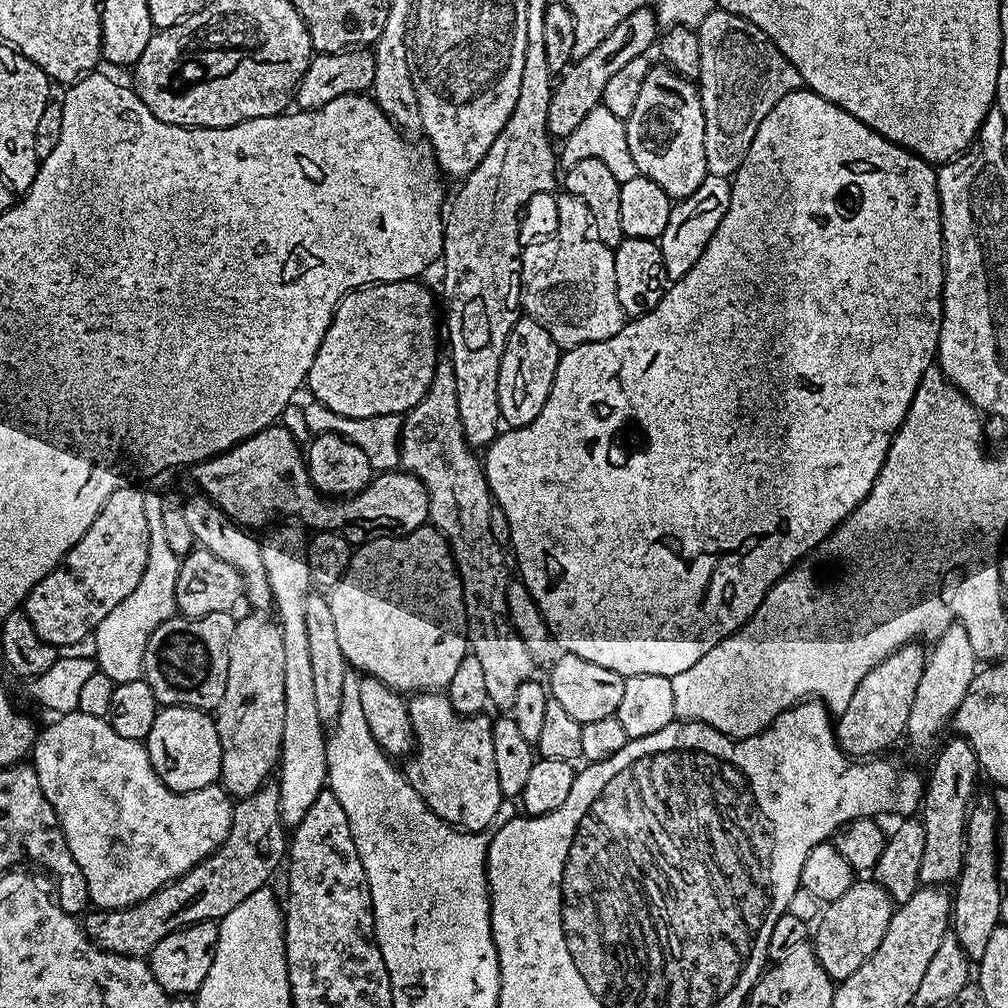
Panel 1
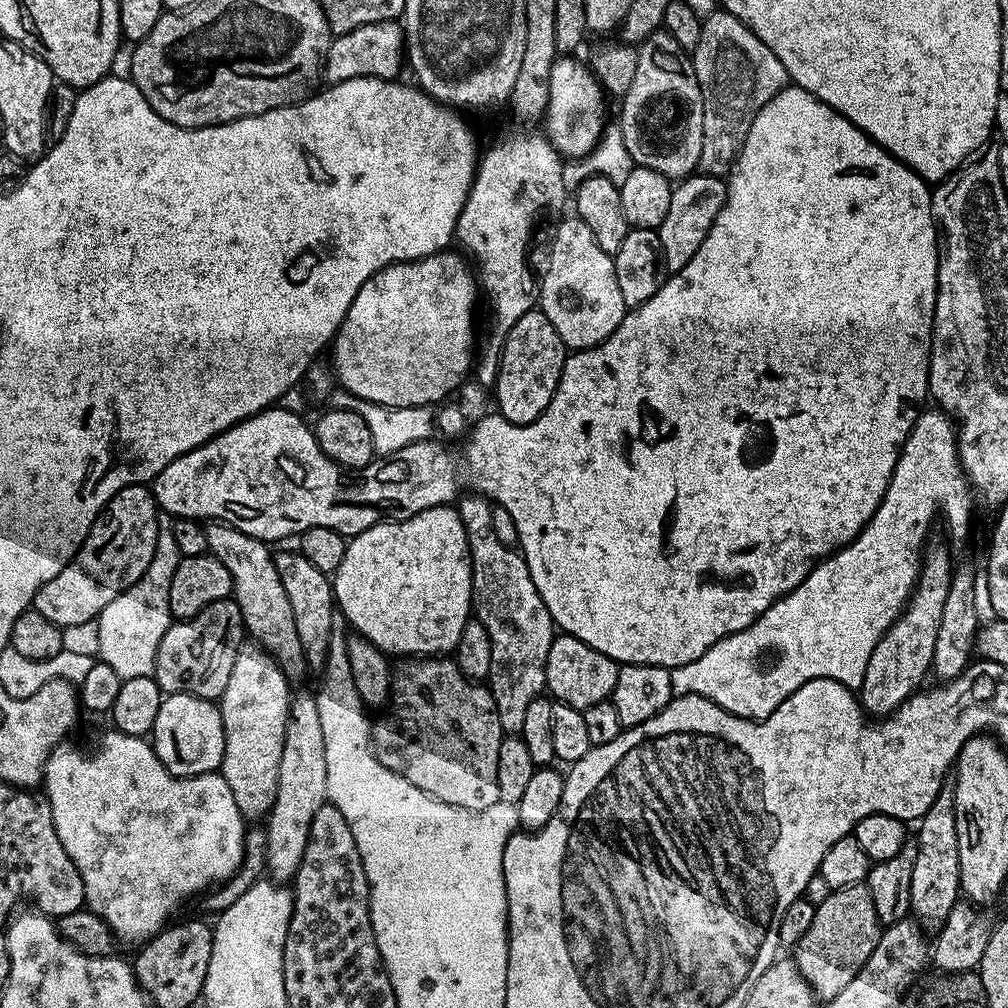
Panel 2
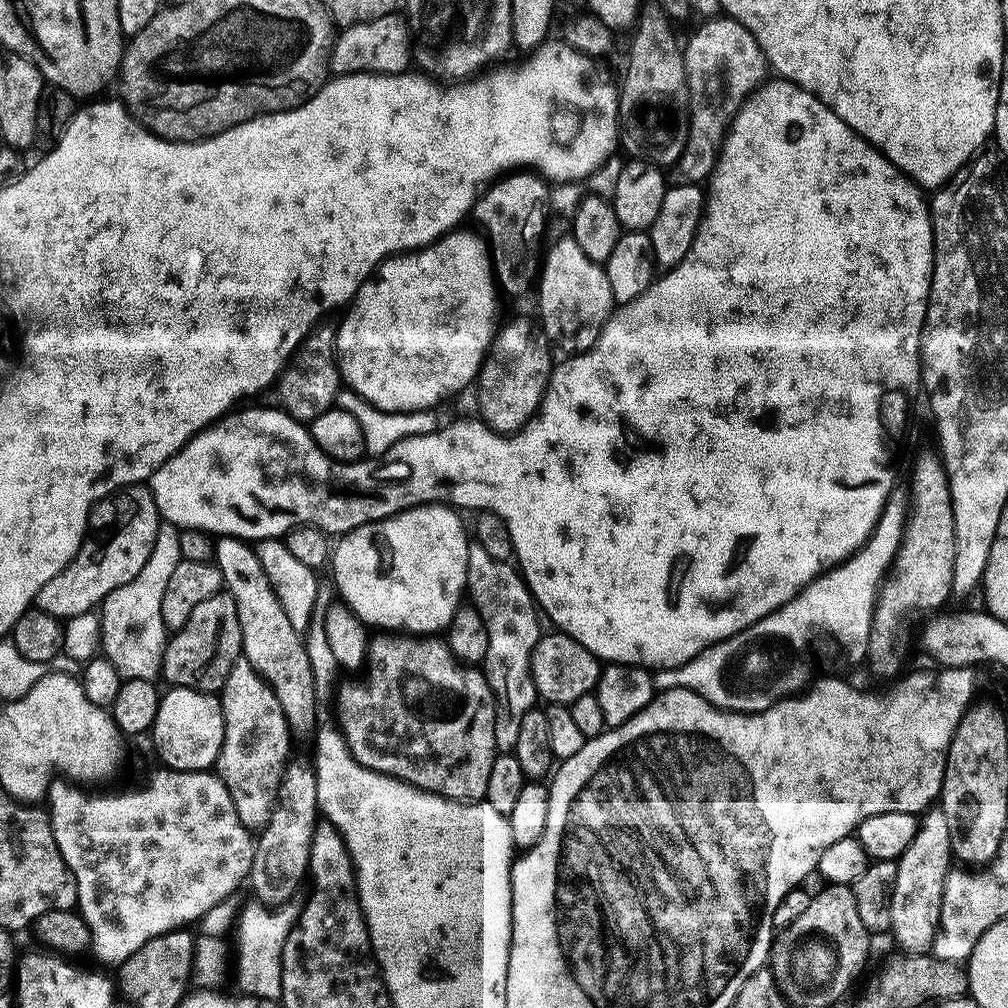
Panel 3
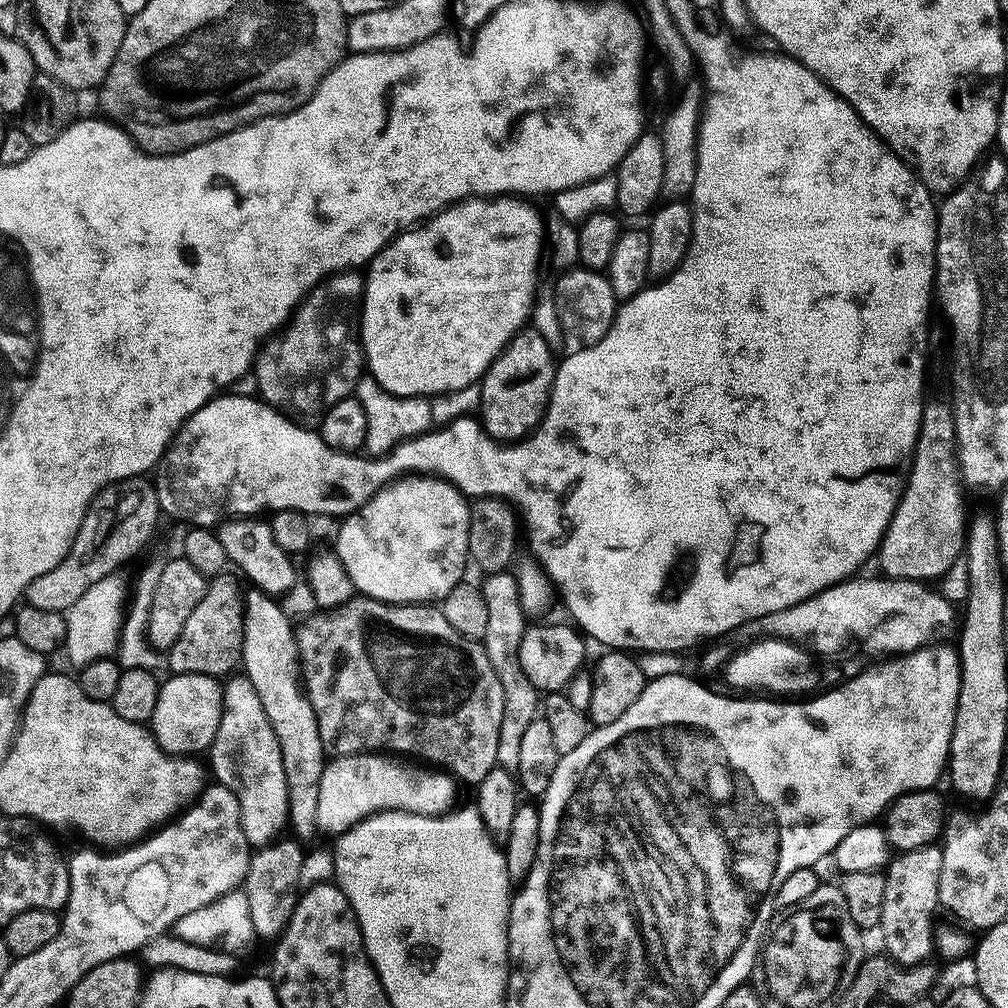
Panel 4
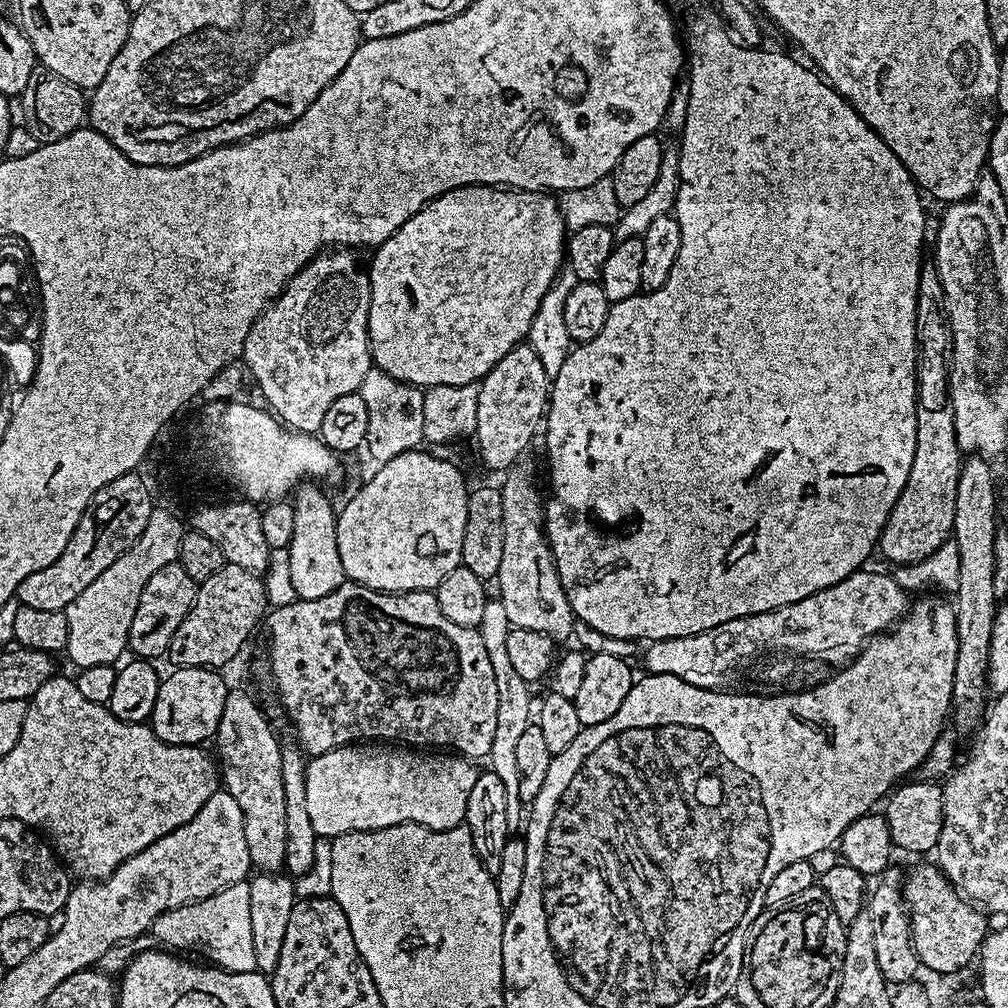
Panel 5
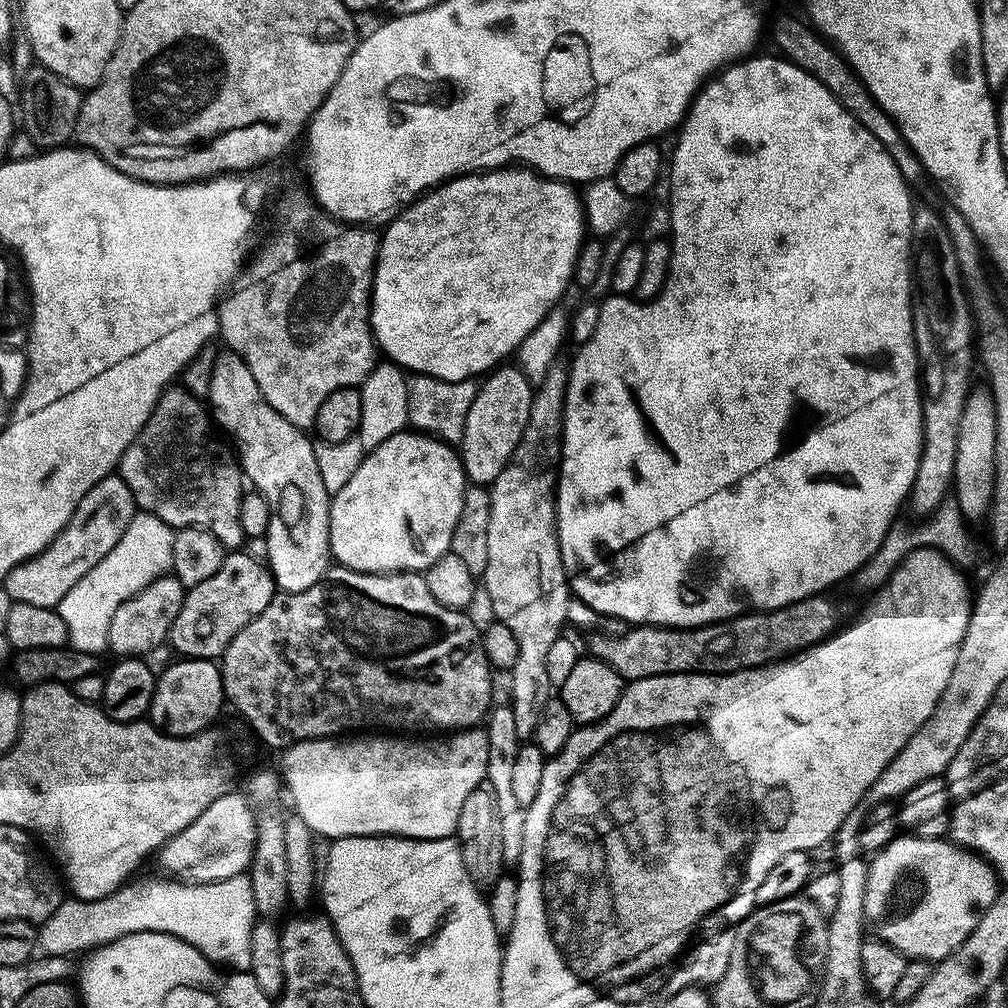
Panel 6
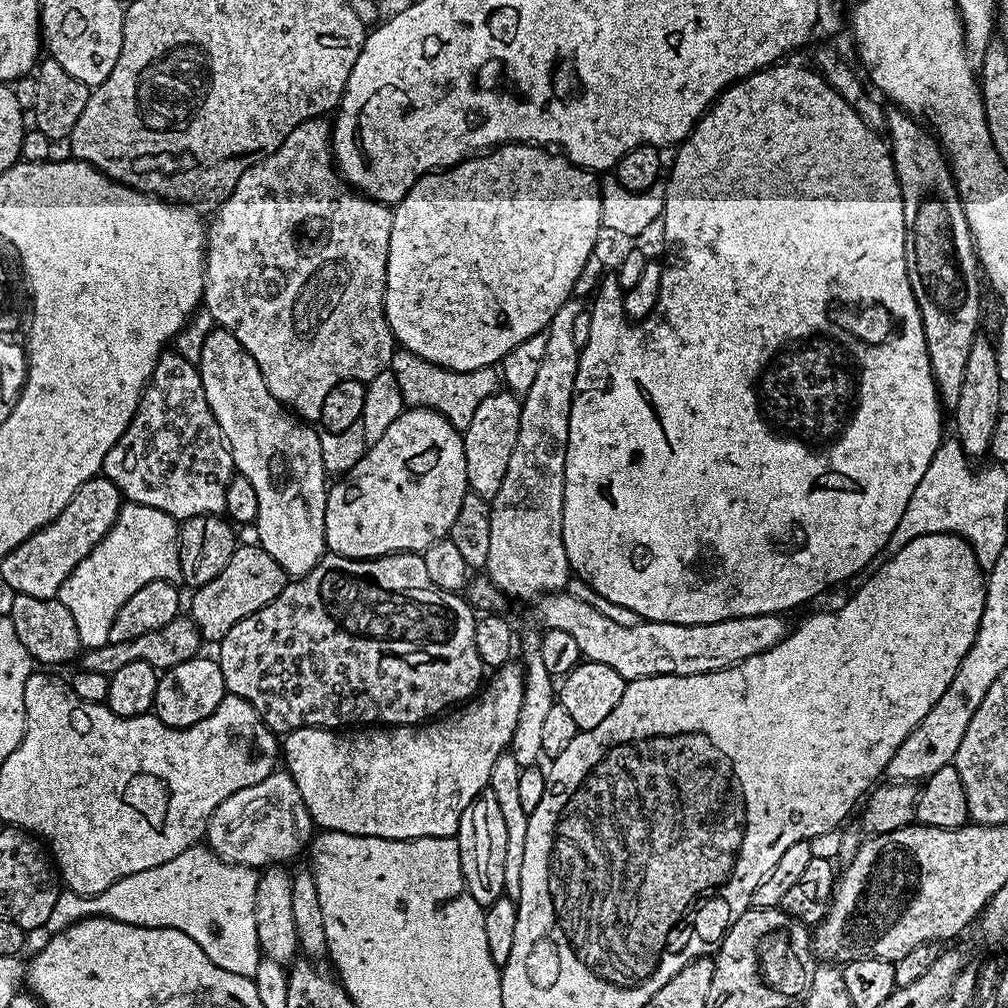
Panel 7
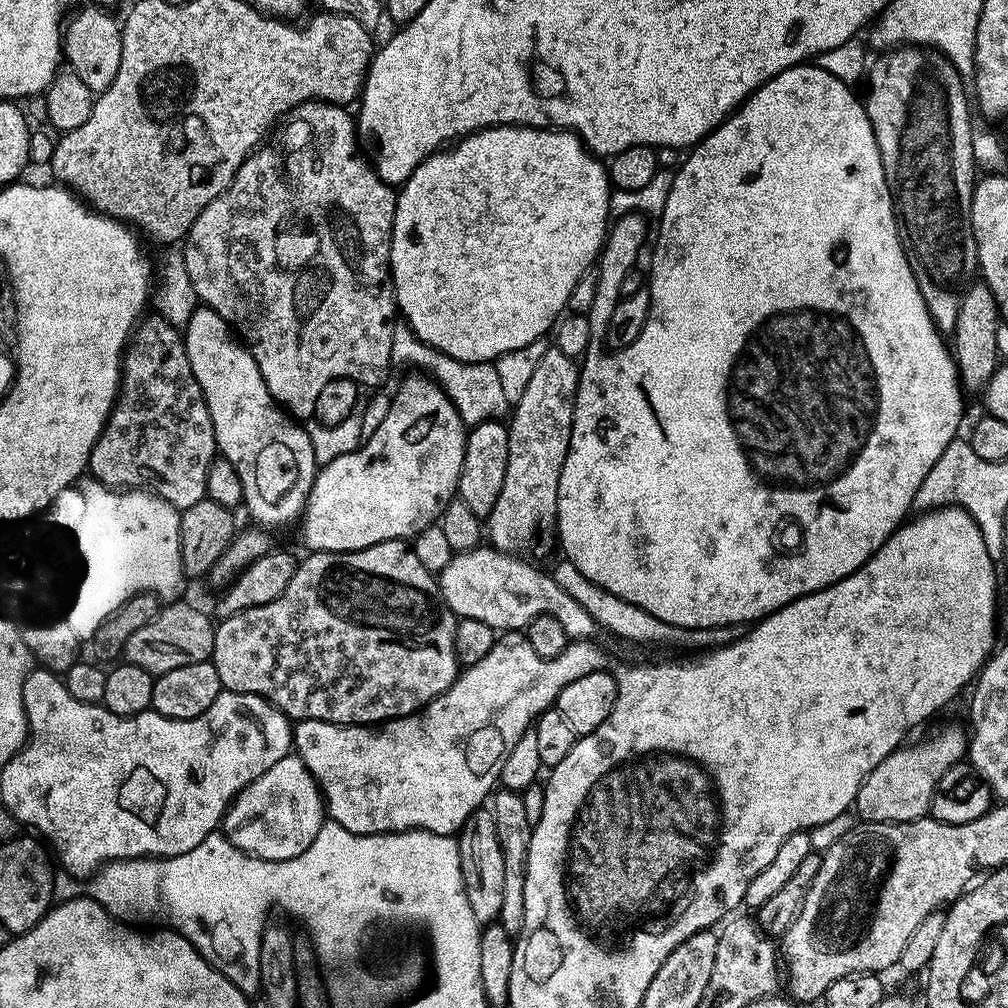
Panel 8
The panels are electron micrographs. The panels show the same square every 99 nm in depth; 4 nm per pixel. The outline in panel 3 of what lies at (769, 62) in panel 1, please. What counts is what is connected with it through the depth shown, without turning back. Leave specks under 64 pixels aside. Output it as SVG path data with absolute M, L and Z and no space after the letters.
M721 18L705 19L703 23L701 23L704 25L702 25L701 28L698 29L697 32L689 38L688 45L685 43L682 48L682 51L684 53L684 69L686 70L686 82L688 83L688 106L690 111L688 114L688 135L685 136L682 141L679 159L676 160L674 164L674 170L676 170L677 174L680 175L680 177L678 177L678 180L681 184L700 184L701 182L707 181L708 177L712 175L712 167L716 164L716 157L718 155L718 151L721 146L727 124L730 120L730 111L728 112L728 96L726 93L724 93L724 72L740 72L741 86L744 88L748 88L747 90L752 90L765 81L766 75L764 76L764 72L767 73L769 71L768 61L764 59L764 55L762 54L762 50L758 46L758 42L754 38L754 34L750 34L750 30L746 30L746 26L742 26L741 24L739 24L735 18L723 18L724 20L720 19Z

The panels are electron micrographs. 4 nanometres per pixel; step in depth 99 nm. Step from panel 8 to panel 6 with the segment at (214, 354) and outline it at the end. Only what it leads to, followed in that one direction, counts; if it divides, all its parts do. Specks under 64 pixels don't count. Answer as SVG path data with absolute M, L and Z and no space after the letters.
M224 350L224 353L220 352L215 357L206 400L214 413L215 423L222 424L228 431L233 432L240 442L241 461L239 460L239 463L242 465L243 475L247 477L255 491L268 499L268 505L272 507L272 521L266 537L266 543L268 543L266 560L272 569L277 587L283 592L290 593L308 590L310 586L316 585L324 575L327 575L332 564L330 526L328 525L330 495L326 486L323 485L317 456L318 448L316 444L312 445L313 437L297 424L291 424L282 414L278 414L278 410L274 410L274 406L266 402L250 366L237 352Z

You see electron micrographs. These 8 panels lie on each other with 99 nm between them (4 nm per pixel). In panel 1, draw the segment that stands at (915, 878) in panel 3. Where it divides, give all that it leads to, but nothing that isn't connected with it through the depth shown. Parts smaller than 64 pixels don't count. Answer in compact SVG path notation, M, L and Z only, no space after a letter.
M955 738L940 753L936 756L936 761L932 764L932 777L927 777L926 787L922 797L922 819L924 821L924 829L926 830L926 850L922 854L922 870L920 871L920 882L924 886L948 886L953 882L959 880L960 871L964 865L964 835L966 834L966 826L968 825L968 814L973 807L974 801L977 799L978 793L976 793L976 779L982 776L982 769L980 766L980 759L976 757L976 749L966 738Z

